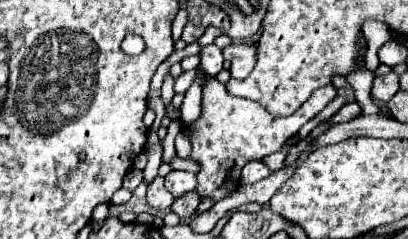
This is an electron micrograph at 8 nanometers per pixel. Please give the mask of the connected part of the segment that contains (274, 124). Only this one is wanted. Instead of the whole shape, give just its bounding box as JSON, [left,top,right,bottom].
[188,78,336,202]

